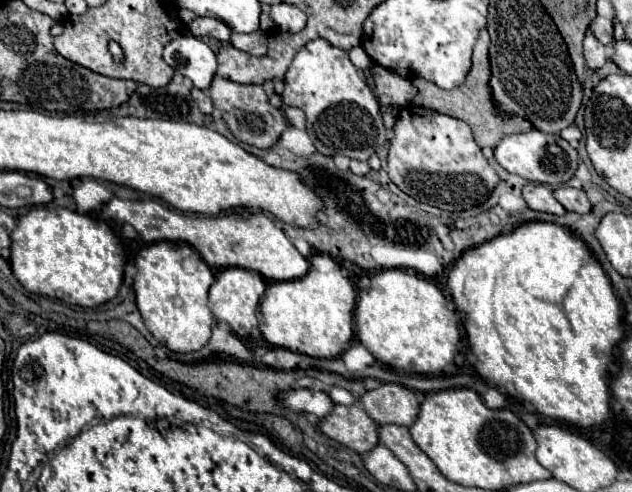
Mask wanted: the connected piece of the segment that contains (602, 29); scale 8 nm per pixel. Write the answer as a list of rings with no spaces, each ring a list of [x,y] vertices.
[[[595,17],[593,23],[591,23],[591,29],[595,33],[595,37],[603,43],[603,45],[609,45],[613,43],[613,19],[605,19],[605,17]]]

